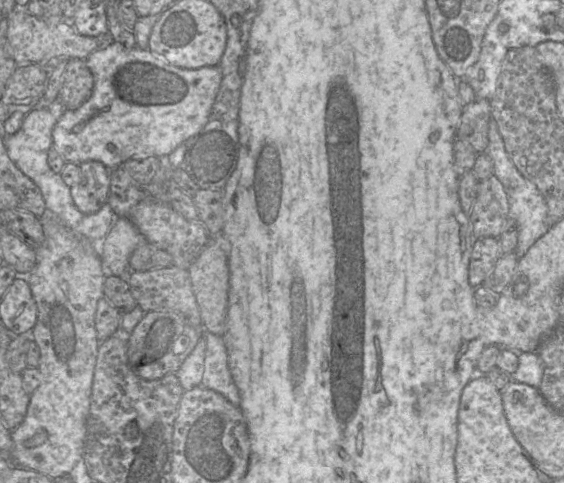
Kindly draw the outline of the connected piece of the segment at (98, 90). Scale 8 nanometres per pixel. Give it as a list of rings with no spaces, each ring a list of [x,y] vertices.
[[[115,42],[103,44],[85,61],[94,78],[92,95],[78,109],[65,110],[52,131],[52,146],[66,162],[78,166],[94,160],[112,170],[130,159],[150,156],[166,158],[205,126],[222,80],[218,65],[197,69],[179,68],[148,49],[126,48]]]

